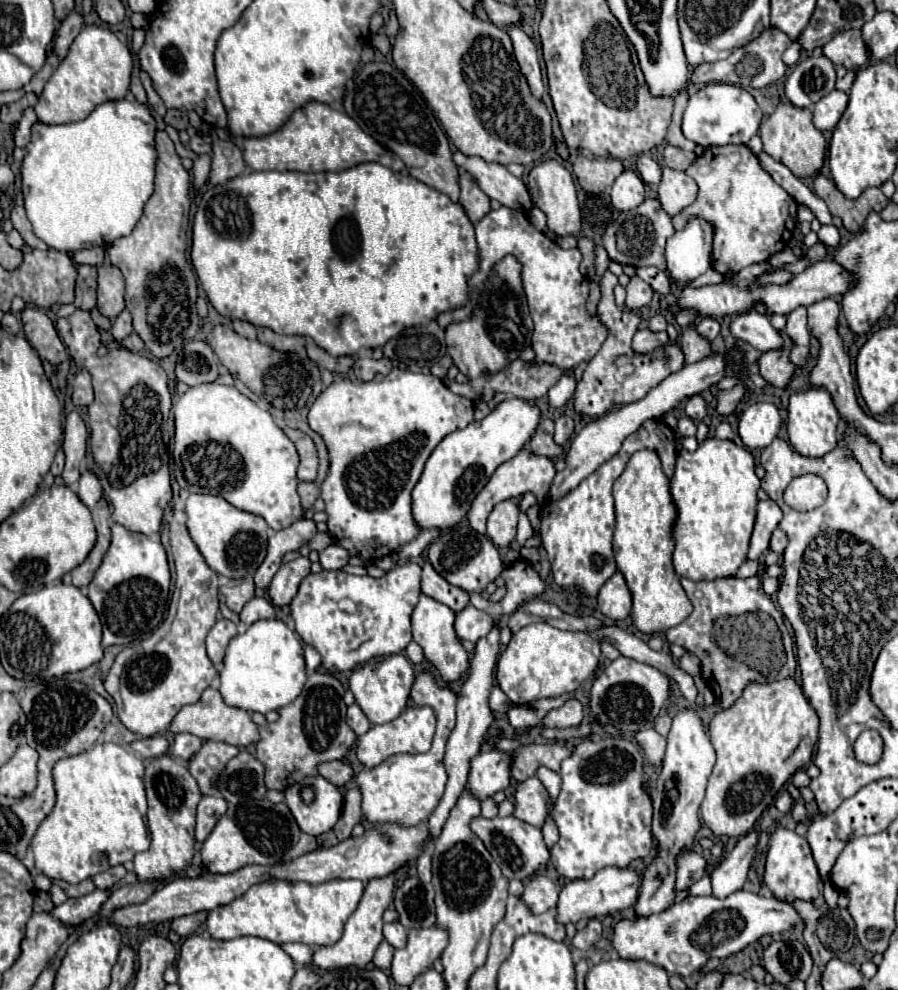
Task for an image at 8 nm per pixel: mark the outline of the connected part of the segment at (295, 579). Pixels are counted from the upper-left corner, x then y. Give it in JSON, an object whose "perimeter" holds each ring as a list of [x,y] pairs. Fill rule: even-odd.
{"perimeter":[[[300,556],[288,564],[282,564],[280,570],[274,574],[268,596],[274,606],[288,606],[292,598],[298,592],[300,582],[310,574],[310,560],[306,556]]]}

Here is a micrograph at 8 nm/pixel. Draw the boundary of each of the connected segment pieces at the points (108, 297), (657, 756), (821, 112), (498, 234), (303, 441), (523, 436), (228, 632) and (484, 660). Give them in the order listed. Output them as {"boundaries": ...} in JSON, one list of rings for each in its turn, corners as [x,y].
{"boundaries":[[[[112,264],[98,266],[98,310],[110,320],[124,310],[124,278]]],[[[653,728],[636,732],[634,738],[636,738],[636,744],[642,748],[646,760],[652,762],[654,768],[658,768],[662,764],[666,751],[666,738],[656,734]]],[[[834,90],[828,96],[824,96],[820,102],[814,104],[812,114],[814,114],[814,126],[820,132],[832,132],[834,126],[838,124],[840,116],[844,114],[848,106],[848,94]]],[[[508,206],[490,210],[484,216],[484,226],[474,226],[474,232],[476,232],[480,266],[478,272],[474,272],[468,280],[470,296],[472,298],[478,296],[482,282],[488,278],[488,272],[506,254],[514,254],[522,262],[522,282],[528,296],[530,314],[534,320],[534,332],[532,332],[534,360],[530,364],[554,364],[562,370],[560,380],[548,390],[550,406],[562,408],[576,392],[576,378],[564,372],[574,370],[582,362],[588,362],[600,350],[602,342],[608,336],[606,326],[598,320],[598,316],[590,316],[586,312],[590,280],[586,280],[580,272],[580,260],[582,260],[580,250],[578,248],[564,250],[554,240],[550,242],[550,238],[544,232],[528,224],[528,218],[522,210],[512,210]]],[[[284,426],[286,436],[294,442],[298,454],[300,454],[300,466],[298,466],[298,480],[314,480],[318,472],[318,452],[308,434],[302,434],[300,430],[292,430]]],[[[522,398],[500,402],[488,416],[470,422],[464,430],[448,434],[428,458],[422,478],[412,492],[412,512],[420,528],[448,528],[466,518],[476,494],[486,486],[492,472],[514,458],[532,438],[540,422],[540,408]]],[[[220,618],[220,620],[212,626],[212,630],[208,632],[208,636],[206,636],[206,648],[208,648],[210,660],[212,660],[216,666],[222,664],[226,646],[228,646],[228,642],[230,642],[236,634],[238,634],[236,624],[232,624],[232,622],[226,620],[226,618]]],[[[494,624],[490,634],[486,634],[484,638],[480,638],[476,642],[474,654],[470,658],[470,668],[468,668],[466,680],[460,688],[460,696],[458,696],[458,704],[456,704],[456,718],[458,720],[456,720],[456,726],[448,738],[446,756],[444,756],[444,766],[448,770],[448,784],[446,784],[446,792],[444,792],[438,808],[434,810],[434,814],[430,816],[430,822],[428,822],[432,838],[436,838],[440,834],[440,830],[448,818],[448,812],[454,808],[458,796],[466,788],[466,778],[470,772],[470,760],[480,752],[480,746],[484,742],[484,734],[488,732],[488,726],[494,720],[492,710],[488,706],[488,696],[490,696],[492,680],[494,680],[494,666],[498,660],[498,652],[500,652],[500,628]]]]}

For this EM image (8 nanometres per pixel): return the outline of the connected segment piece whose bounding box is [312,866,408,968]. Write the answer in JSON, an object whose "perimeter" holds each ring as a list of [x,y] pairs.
{"perimeter":[[[404,866],[402,870],[398,870],[386,878],[376,878],[376,880],[368,882],[364,896],[358,902],[358,908],[352,912],[352,916],[348,918],[348,922],[344,926],[342,938],[332,946],[314,948],[312,966],[316,966],[316,968],[346,968],[346,966],[366,966],[368,964],[372,960],[378,944],[384,940],[384,936],[382,936],[382,926],[384,926],[382,914],[388,908],[388,904],[392,902],[392,894],[394,894],[394,886],[396,886],[394,882],[398,878],[406,876],[406,872],[408,872],[408,866]]]}

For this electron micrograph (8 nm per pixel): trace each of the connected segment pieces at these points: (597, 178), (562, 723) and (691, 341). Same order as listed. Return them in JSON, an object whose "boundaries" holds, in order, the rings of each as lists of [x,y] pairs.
{"boundaries":[[[[578,156],[574,162],[574,174],[578,184],[592,194],[600,194],[612,186],[612,182],[622,174],[622,162],[618,158],[600,158],[590,160],[586,156]]],[[[570,698],[564,706],[550,710],[542,724],[548,728],[570,728],[570,726],[578,726],[582,722],[582,704],[576,698]]],[[[690,324],[688,328],[682,330],[680,338],[678,338],[678,344],[680,348],[684,350],[684,356],[686,356],[686,364],[694,364],[694,362],[700,362],[702,358],[706,358],[712,350],[710,350],[710,340],[704,338],[698,330],[696,330],[696,324]]]]}

